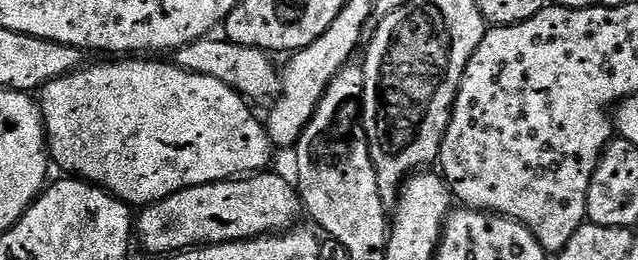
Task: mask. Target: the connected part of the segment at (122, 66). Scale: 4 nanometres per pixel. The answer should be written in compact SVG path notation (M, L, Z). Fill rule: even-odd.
M102 60L99 66L83 65L71 74L60 76L52 80L40 91L40 105L42 108L42 125L46 128L46 145L50 151L53 165L58 166L67 175L81 181L101 186L113 194L115 198L125 202L131 208L145 208L154 202L164 201L169 194L175 194L186 190L189 186L203 186L213 182L228 182L235 178L249 176L265 171L270 162L270 150L272 143L267 133L267 127L263 119L257 118L250 111L251 103L245 97L232 89L228 84L216 80L212 76L193 74L187 70L181 70L176 64L170 66L166 62L150 62L154 60Z

